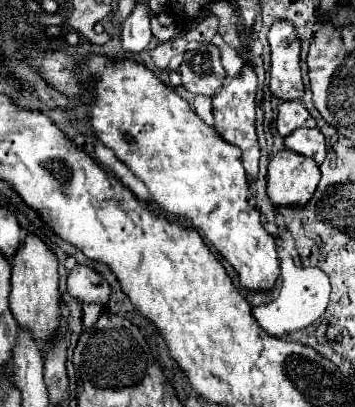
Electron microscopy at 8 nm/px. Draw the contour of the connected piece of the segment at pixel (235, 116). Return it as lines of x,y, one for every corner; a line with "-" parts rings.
245,67
241,77
229,79
223,85
223,89
213,97
213,117
215,117
213,129
219,137
223,137
223,141
243,151
243,167
247,171
249,181
257,179
259,157
261,157
261,147
255,135
255,87
257,87
257,75
251,67

